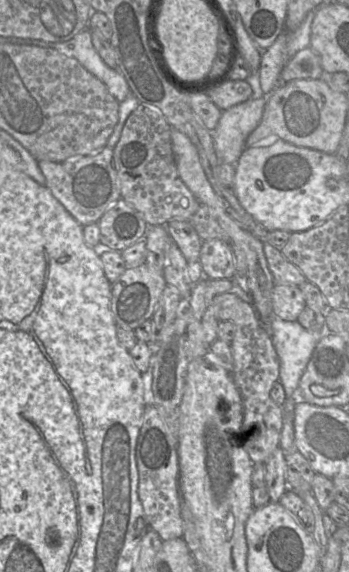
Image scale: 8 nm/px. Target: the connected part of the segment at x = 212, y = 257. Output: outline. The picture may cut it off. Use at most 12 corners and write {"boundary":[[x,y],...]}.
{"boundary":[[203,242],[199,263],[206,278],[233,280],[230,244]]}

